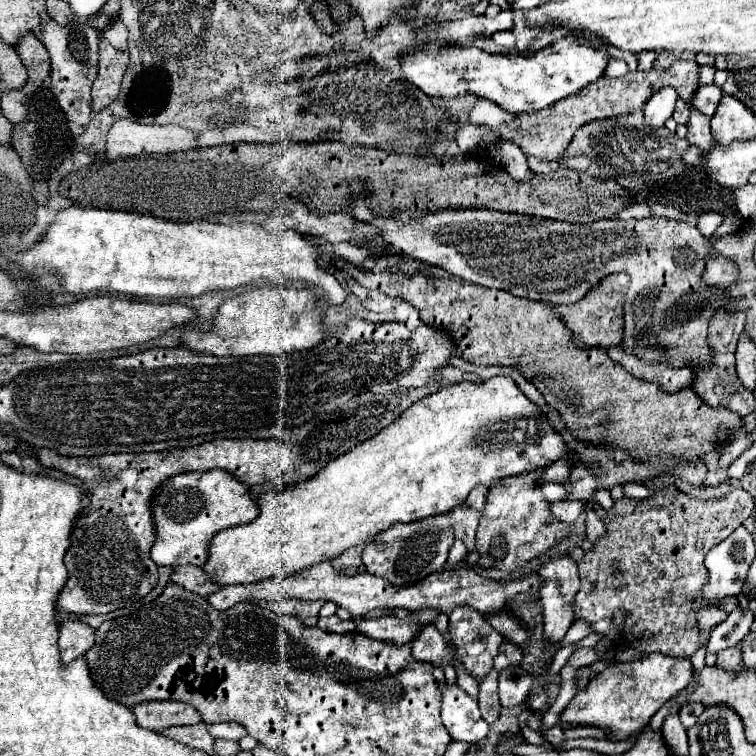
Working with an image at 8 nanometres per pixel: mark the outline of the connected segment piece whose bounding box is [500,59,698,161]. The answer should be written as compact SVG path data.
M676 61L668 69L652 69L652 71L634 71L626 73L624 77L600 77L598 81L590 83L584 87L578 95L566 97L552 107L546 107L536 113L516 113L514 115L514 125L502 123L500 135L504 141L510 141L518 145L526 155L532 155L542 161L556 161L564 155L566 147L570 145L574 133L594 121L594 119L604 119L604 117L616 117L624 113L634 113L646 105L646 101L660 91L662 87L672 85L676 87L678 95L684 101L690 101L696 87L698 87L698 63L696 61Z

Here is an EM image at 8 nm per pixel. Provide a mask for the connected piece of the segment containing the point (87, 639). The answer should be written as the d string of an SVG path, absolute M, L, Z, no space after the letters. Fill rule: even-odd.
M66 621L60 625L60 661L70 665L74 659L82 657L94 645L94 629L80 621Z

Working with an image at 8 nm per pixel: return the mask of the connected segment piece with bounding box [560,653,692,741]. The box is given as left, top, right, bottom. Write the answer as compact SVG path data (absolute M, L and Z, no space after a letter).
M648 653L642 659L630 663L618 663L616 667L604 669L598 673L584 691L566 705L560 713L560 719L570 727L576 725L596 725L610 729L610 739L628 739L630 735L642 731L650 717L672 697L692 681L692 661L690 659L672 659L660 653Z

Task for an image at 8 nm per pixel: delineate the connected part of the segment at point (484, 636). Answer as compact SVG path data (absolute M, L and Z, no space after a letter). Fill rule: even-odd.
M456 607L450 613L448 629L460 661L480 681L492 669L504 637L474 607Z

